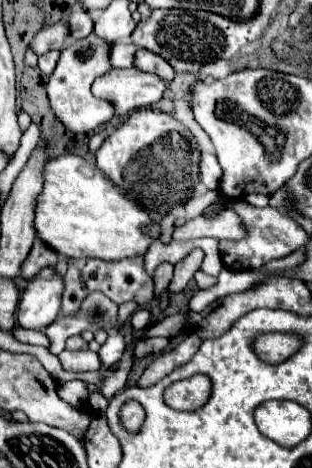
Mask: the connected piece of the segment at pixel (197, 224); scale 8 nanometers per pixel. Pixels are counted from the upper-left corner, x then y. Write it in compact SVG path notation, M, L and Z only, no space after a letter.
M224 207L214 215L198 215L186 225L174 229L174 239L196 239L196 237L214 237L214 239L244 239L246 227L242 225L234 209Z

